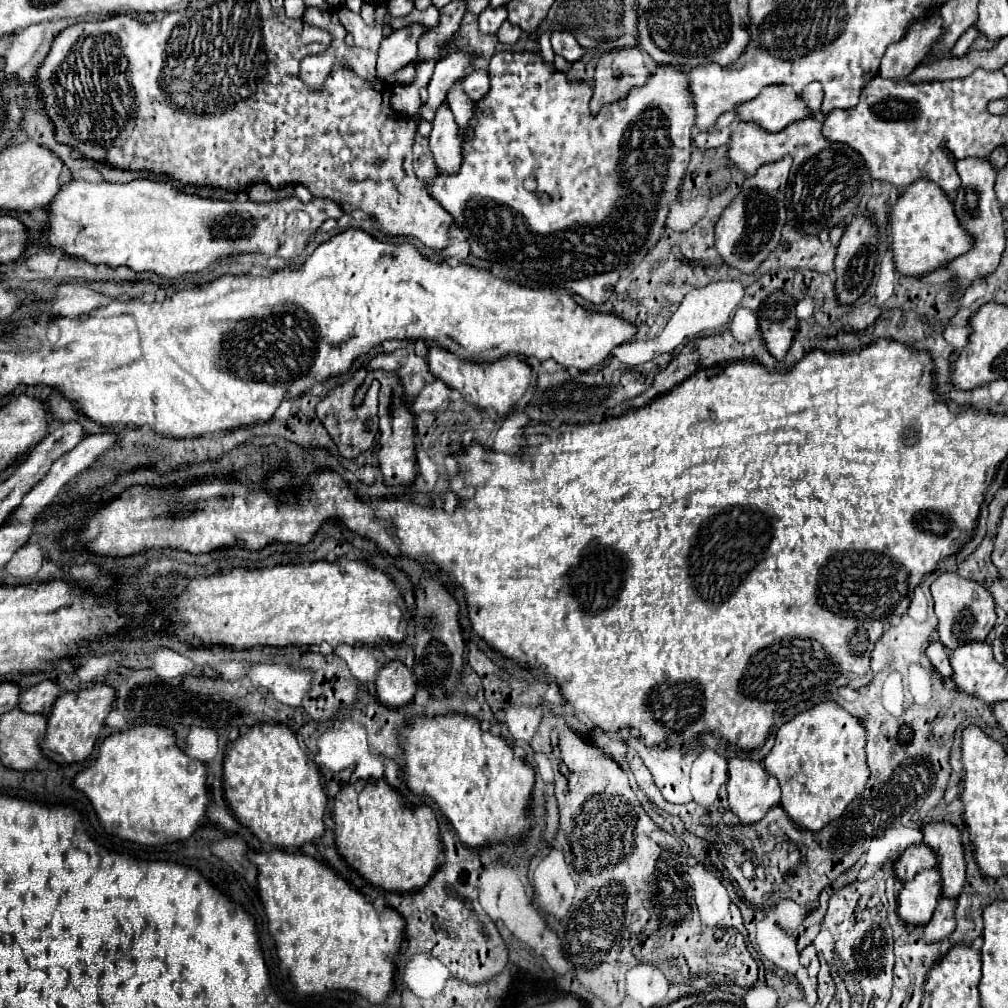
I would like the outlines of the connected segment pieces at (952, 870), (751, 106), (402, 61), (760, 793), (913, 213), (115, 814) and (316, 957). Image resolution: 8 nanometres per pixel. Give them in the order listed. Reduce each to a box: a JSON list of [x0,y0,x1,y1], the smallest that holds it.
[[923,823,965,901],[735,85,809,133],[377,23,423,79],[727,757,781,825],[889,179,971,277],[73,725,211,845],[249,849,405,1005]]

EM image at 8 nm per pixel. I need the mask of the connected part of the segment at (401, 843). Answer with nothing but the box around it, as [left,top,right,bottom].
[333,779,439,893]

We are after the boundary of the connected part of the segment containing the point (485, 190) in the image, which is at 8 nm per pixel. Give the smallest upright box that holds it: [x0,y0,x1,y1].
[429,51,695,305]

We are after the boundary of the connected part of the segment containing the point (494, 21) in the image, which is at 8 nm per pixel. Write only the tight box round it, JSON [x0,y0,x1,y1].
[477,7,507,35]

